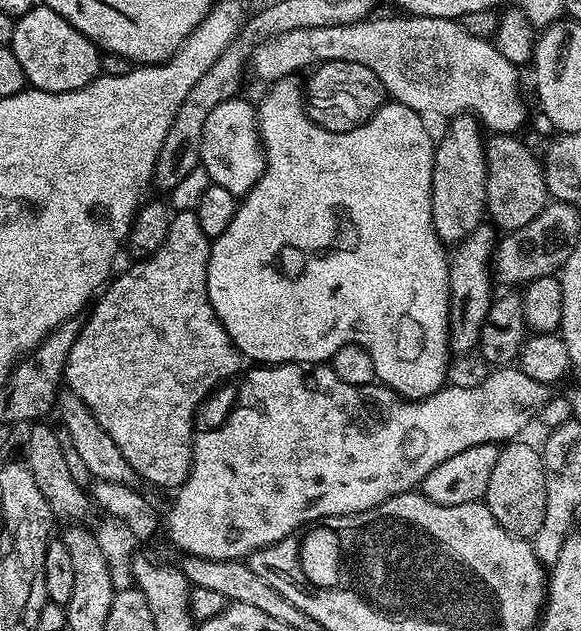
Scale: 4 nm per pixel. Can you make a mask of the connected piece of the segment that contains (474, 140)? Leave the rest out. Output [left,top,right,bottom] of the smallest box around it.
[431,114,487,244]

